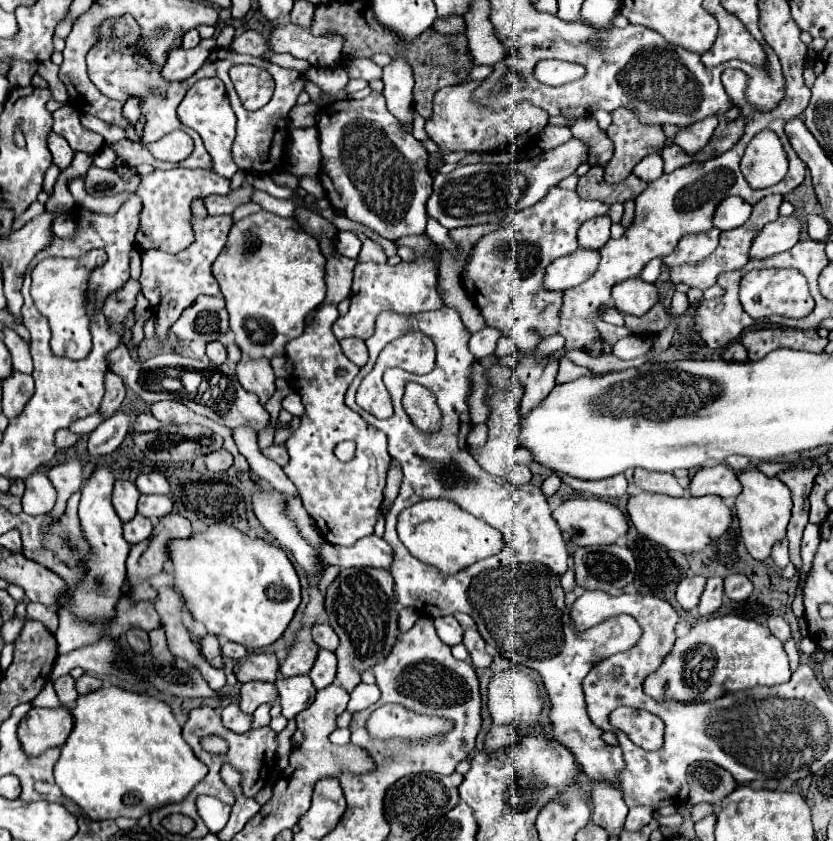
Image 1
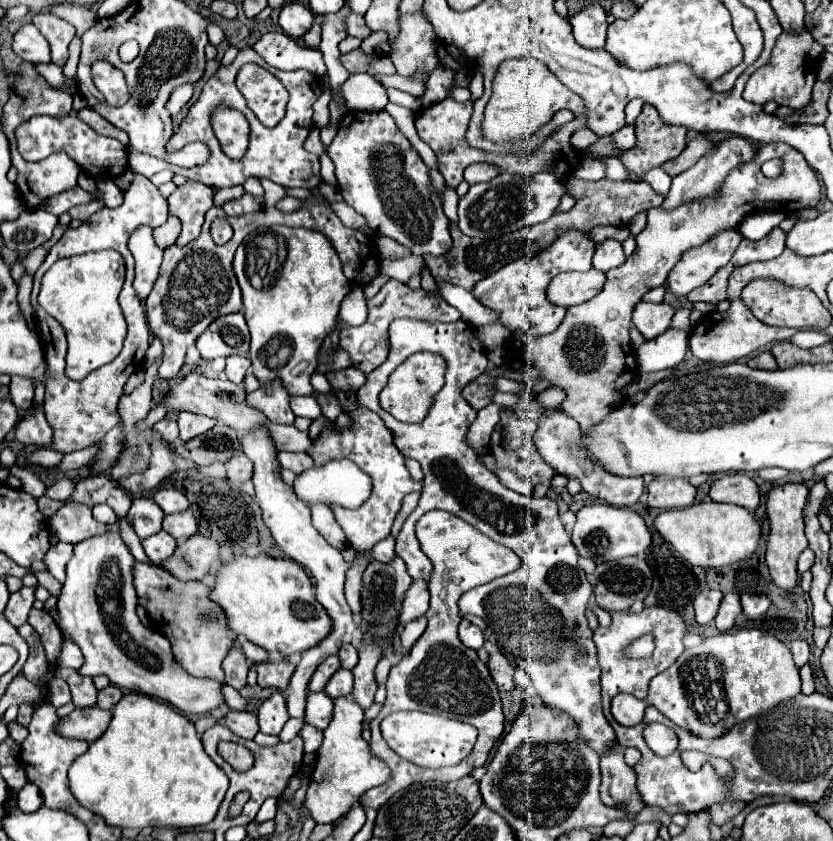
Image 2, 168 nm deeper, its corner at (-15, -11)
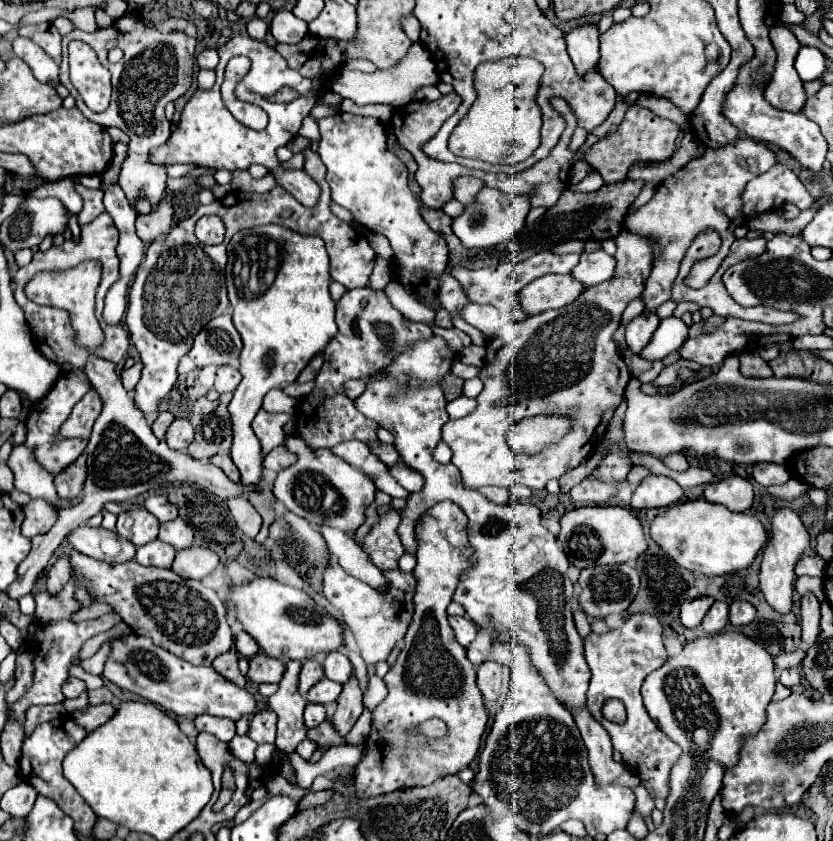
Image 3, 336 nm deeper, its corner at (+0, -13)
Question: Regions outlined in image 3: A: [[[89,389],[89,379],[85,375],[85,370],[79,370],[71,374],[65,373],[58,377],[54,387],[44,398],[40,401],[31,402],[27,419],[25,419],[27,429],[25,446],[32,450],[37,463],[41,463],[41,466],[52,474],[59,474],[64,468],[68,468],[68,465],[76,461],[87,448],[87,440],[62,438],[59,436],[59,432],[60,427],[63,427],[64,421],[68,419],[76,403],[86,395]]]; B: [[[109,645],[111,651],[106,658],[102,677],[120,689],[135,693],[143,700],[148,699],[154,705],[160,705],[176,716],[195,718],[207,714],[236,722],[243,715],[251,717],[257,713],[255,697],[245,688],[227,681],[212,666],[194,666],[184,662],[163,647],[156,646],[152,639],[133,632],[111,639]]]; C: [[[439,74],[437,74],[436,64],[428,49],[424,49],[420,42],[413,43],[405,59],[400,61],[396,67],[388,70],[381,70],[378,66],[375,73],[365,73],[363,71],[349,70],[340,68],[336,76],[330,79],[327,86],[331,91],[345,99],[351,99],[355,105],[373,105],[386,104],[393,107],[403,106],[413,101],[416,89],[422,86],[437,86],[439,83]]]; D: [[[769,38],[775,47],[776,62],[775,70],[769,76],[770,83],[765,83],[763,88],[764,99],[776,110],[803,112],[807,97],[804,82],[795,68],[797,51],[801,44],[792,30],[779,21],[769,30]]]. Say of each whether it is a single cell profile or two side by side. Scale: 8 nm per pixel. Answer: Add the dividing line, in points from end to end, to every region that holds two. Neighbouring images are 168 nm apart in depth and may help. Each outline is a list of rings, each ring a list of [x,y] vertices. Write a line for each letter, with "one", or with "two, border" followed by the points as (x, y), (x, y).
A: one
B: one
C: one
D: one

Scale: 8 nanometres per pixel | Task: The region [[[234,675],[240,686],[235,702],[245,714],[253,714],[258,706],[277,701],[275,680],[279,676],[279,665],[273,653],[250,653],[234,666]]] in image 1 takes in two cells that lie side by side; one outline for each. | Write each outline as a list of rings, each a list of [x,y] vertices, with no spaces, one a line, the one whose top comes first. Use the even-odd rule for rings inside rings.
[[[250,653],[234,666],[234,675],[240,684],[248,682],[275,683],[279,676],[279,665],[273,653]]]
[[[259,681],[243,683],[239,692],[235,702],[245,714],[253,714],[258,706],[278,700],[275,683]]]

